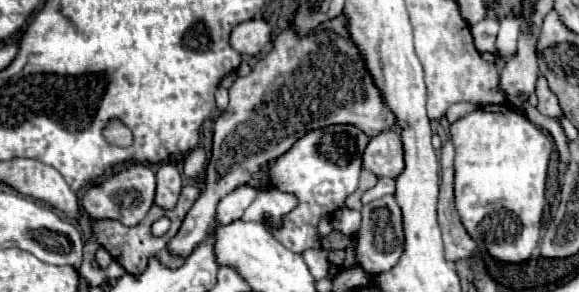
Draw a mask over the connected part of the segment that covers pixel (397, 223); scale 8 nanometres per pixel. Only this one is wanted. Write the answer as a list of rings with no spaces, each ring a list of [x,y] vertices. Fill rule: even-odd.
[[[384,195],[362,207],[362,225],[360,231],[354,235],[354,241],[358,243],[358,263],[370,275],[382,273],[394,267],[394,263],[398,263],[404,247],[404,233],[402,233],[400,207],[394,195]]]

